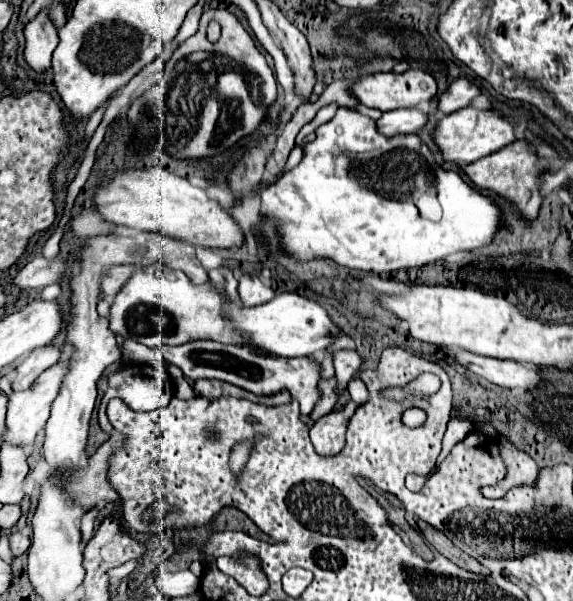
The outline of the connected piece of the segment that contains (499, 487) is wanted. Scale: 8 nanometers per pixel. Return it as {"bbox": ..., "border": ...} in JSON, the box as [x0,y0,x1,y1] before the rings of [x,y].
{"bbox":[483,435,539,497],"border":[[[497,435],[497,443],[499,443],[501,459],[506,465],[507,477],[493,487],[485,487],[483,495],[485,497],[503,497],[513,487],[535,485],[537,475],[539,475],[537,463],[527,453],[519,451],[513,443],[509,443],[505,437]]]}

